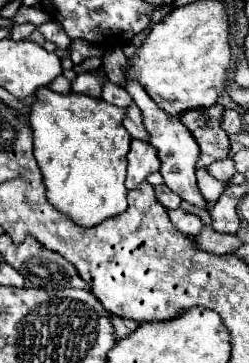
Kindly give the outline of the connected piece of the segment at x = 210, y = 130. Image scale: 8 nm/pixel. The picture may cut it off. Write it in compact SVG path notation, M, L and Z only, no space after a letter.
M215 103L213 107L193 109L181 115L181 123L191 131L201 149L197 167L209 167L213 161L225 159L229 155L229 135L221 127L223 111L225 107L221 103Z

